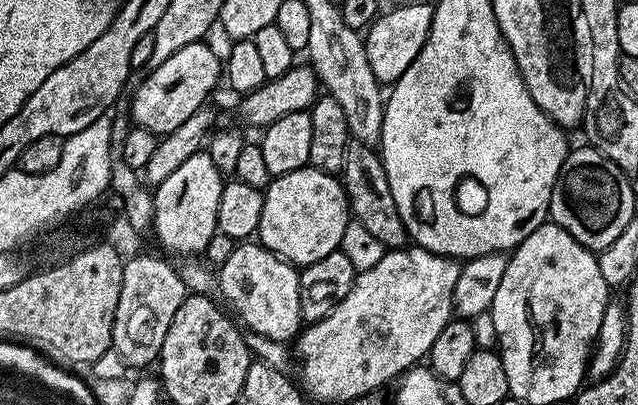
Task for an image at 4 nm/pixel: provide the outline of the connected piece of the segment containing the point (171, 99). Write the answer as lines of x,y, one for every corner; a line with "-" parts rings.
201,41
199,43
191,43
190,45
186,45
186,49
178,49
178,53
174,53
174,57
166,57
166,61
162,61
162,65
158,65
157,67
151,68
147,72
149,74
143,80
142,78
136,84
136,90
131,92
130,99
132,99
132,120
131,122
135,124
137,127
141,127
142,129
146,129
150,133
154,133
157,137
163,137
165,135
169,135
170,133
174,133
174,129
178,129
178,125
182,125
182,121
187,121
190,117
194,117
194,113
202,106
205,106
209,102
208,94
211,93
212,90
216,87
216,82
221,82
222,79
222,59
215,55
214,52
211,51
210,48
207,47
207,42

